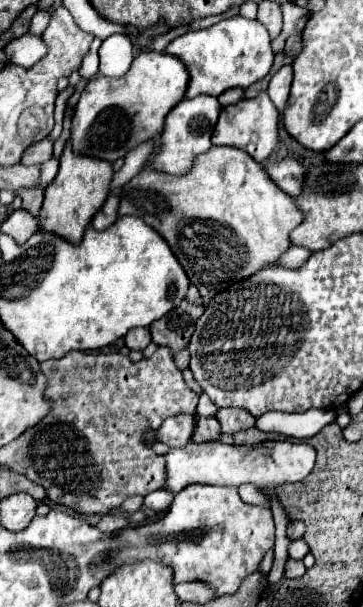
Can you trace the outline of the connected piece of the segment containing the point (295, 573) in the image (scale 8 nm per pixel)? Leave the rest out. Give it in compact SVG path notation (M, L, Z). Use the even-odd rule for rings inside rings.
M293 559L287 561L287 565L285 565L285 577L287 579L299 579L303 573L305 573L303 561L293 561Z

